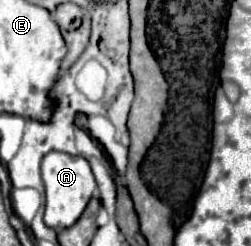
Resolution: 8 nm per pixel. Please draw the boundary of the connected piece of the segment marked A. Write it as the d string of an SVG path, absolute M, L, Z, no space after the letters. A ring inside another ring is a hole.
M51 151L43 157L41 177L45 183L45 225L53 229L71 227L83 213L87 201L95 191L95 177L85 157L75 157L61 151Z

